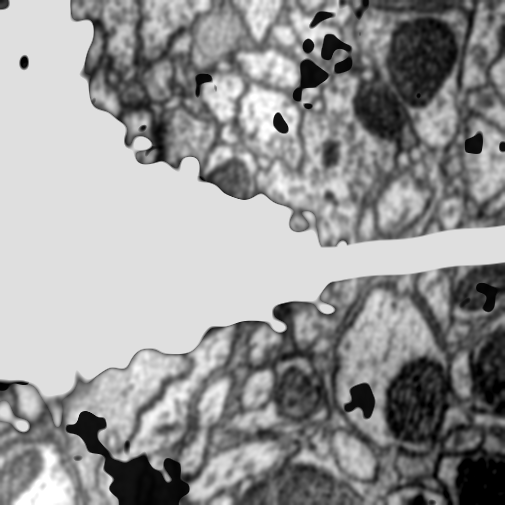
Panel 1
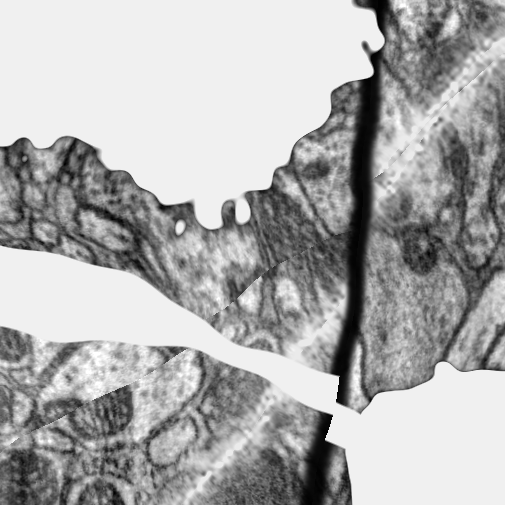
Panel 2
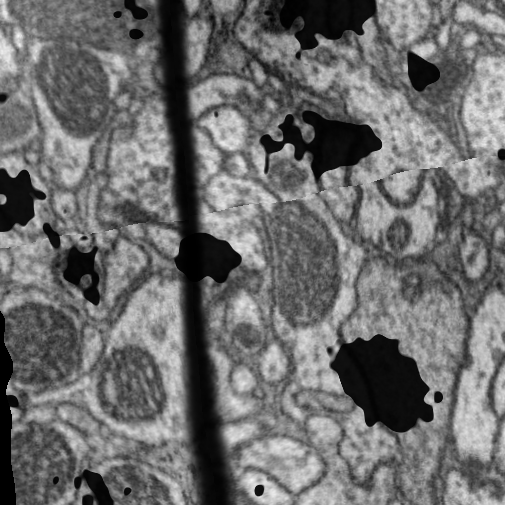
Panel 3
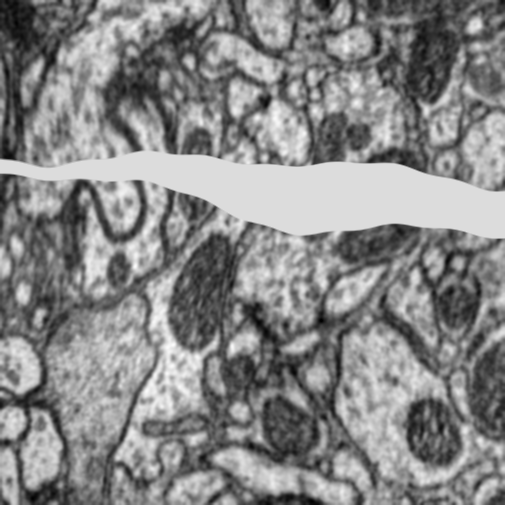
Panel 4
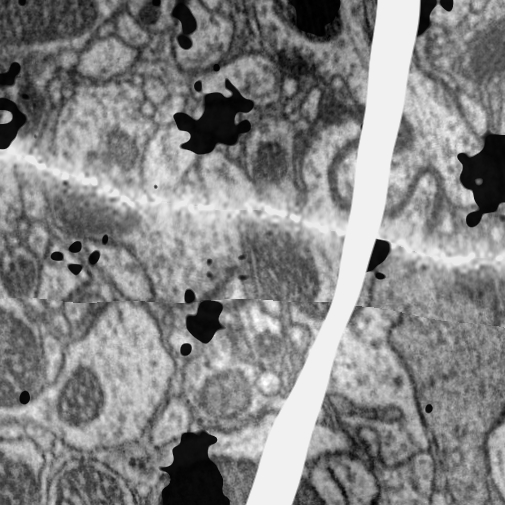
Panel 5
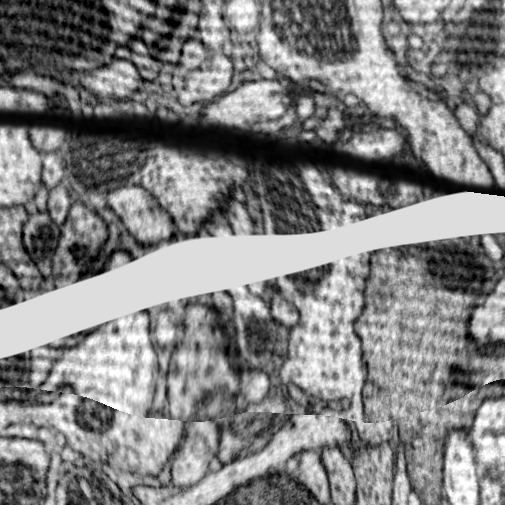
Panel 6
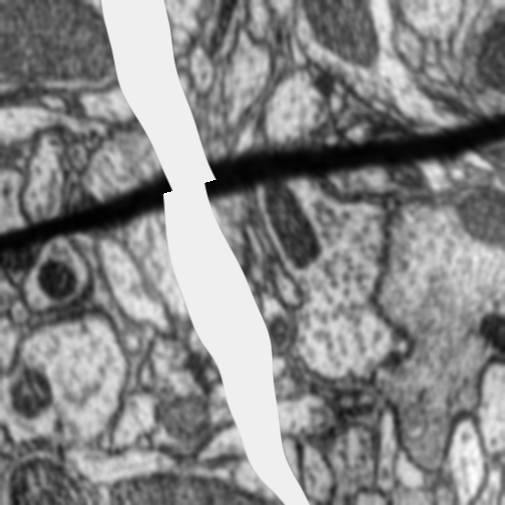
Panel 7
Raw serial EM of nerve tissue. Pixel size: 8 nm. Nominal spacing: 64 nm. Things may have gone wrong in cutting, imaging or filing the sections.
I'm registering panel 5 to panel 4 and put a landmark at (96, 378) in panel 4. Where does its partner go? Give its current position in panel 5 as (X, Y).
(459, 358)

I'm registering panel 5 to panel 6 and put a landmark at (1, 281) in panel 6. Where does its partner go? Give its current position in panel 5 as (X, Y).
(16, 316)

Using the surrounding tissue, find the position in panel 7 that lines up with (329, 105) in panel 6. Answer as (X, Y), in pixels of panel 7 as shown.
(355, 107)

